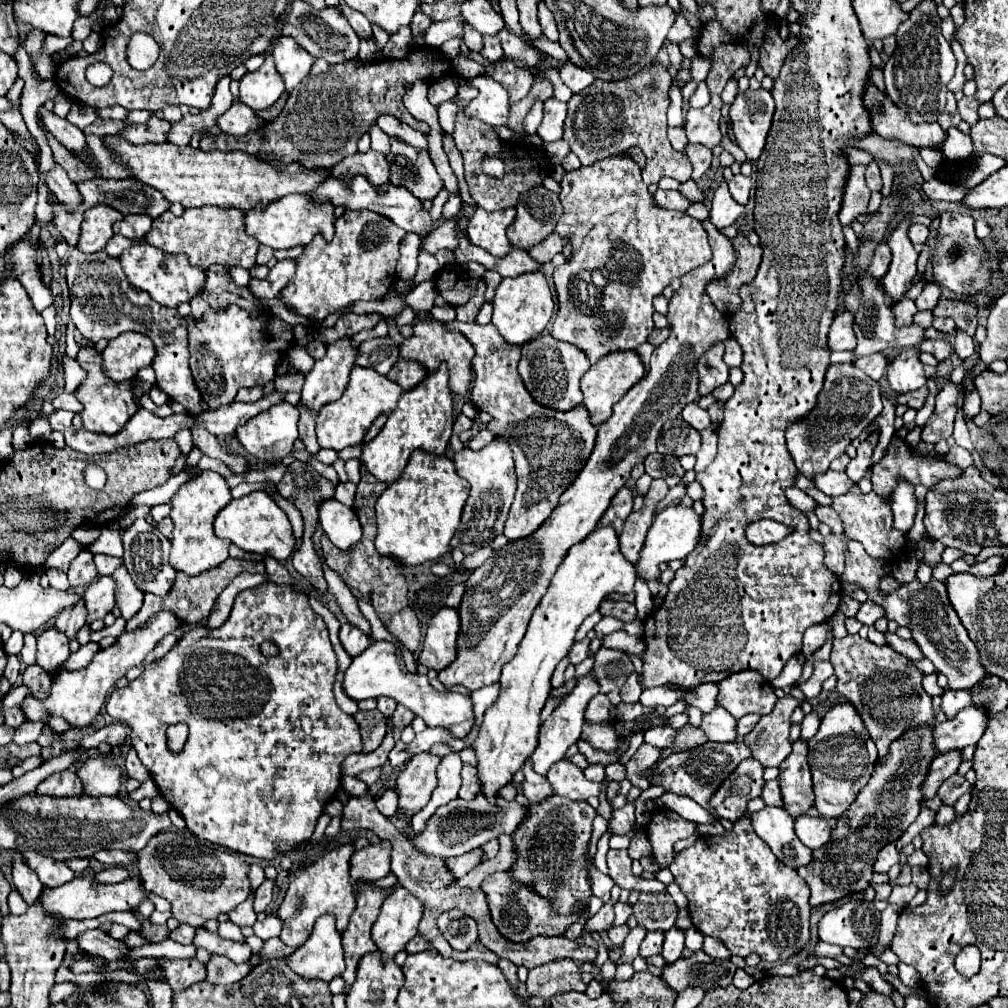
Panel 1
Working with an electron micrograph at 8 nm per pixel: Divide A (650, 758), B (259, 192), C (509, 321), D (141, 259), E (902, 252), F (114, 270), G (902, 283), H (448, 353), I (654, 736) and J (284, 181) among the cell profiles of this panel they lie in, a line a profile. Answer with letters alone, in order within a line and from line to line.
A
B J
C
D
E G
F
H
I

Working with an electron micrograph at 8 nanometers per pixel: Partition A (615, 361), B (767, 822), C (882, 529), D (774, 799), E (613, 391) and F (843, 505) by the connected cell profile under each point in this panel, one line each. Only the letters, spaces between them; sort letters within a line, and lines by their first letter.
A E
B
C F
D

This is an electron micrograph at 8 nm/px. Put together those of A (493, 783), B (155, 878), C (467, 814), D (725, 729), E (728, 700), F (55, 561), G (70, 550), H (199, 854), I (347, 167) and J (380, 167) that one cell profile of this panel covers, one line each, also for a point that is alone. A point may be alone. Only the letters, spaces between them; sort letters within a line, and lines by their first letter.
A
B H
C
D
E
F G
I J

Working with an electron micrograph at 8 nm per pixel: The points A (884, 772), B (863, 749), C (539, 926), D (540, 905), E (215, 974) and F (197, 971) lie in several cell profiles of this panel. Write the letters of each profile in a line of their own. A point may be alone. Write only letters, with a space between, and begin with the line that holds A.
A
B
C D
E
F

